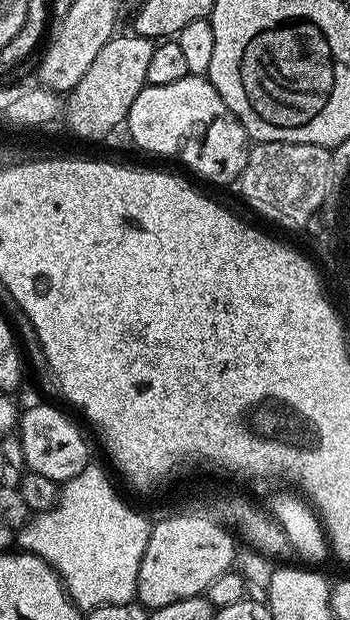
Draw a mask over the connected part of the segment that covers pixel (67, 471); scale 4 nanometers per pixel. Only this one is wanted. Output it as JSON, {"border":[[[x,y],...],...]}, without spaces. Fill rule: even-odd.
{"border":[[[38,403],[21,412],[16,424],[16,443],[19,448],[22,446],[22,459],[29,470],[44,473],[44,477],[59,485],[76,477],[76,473],[91,462],[90,447],[81,429],[64,412],[46,403]]]}

